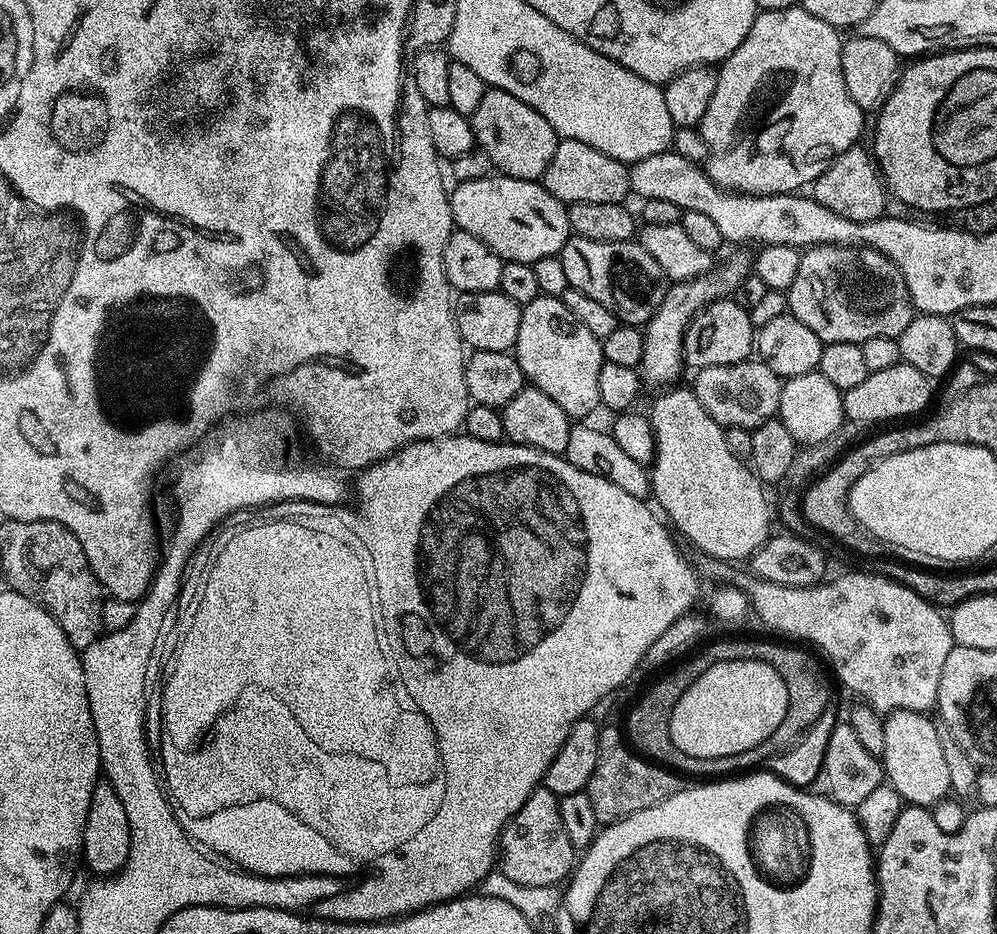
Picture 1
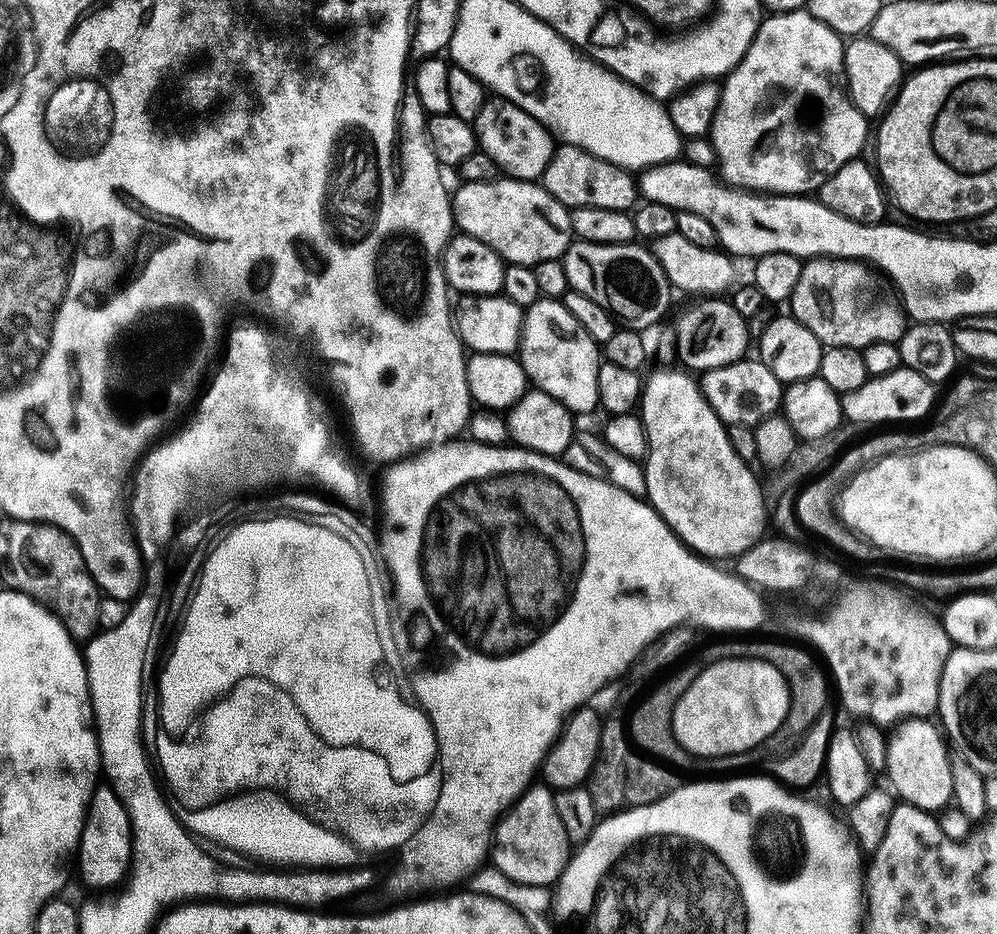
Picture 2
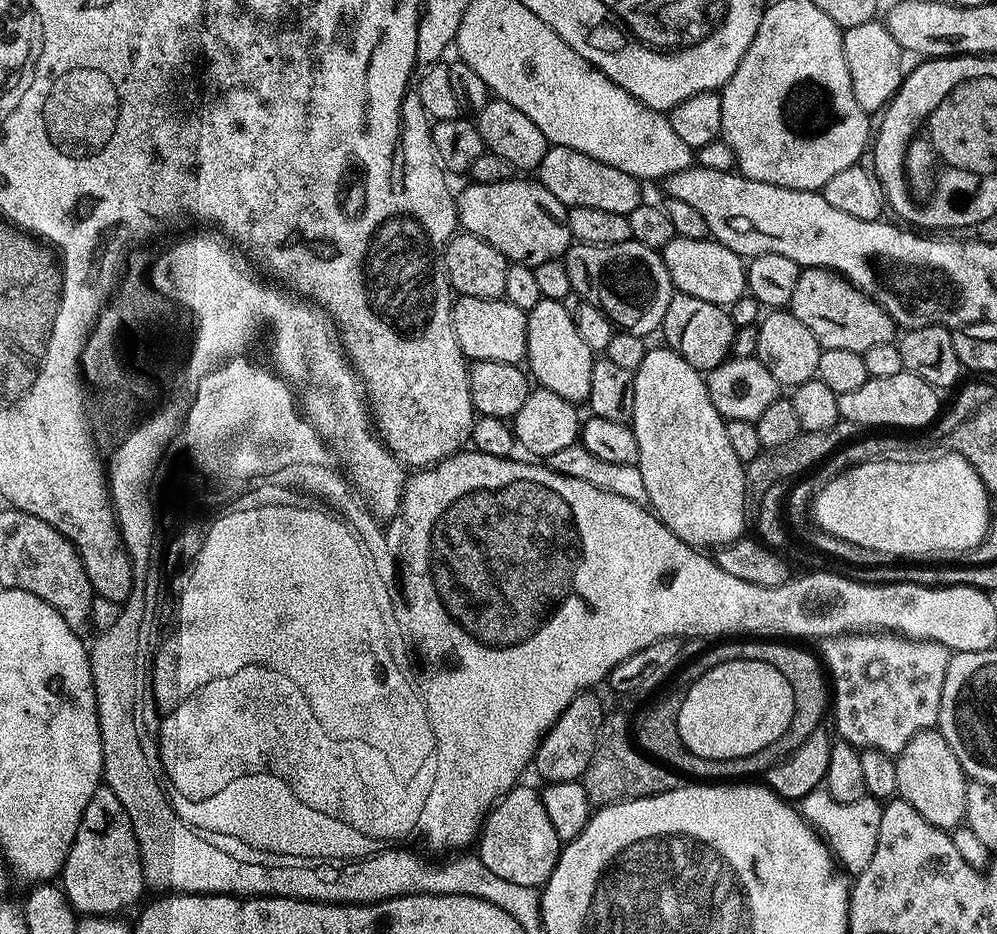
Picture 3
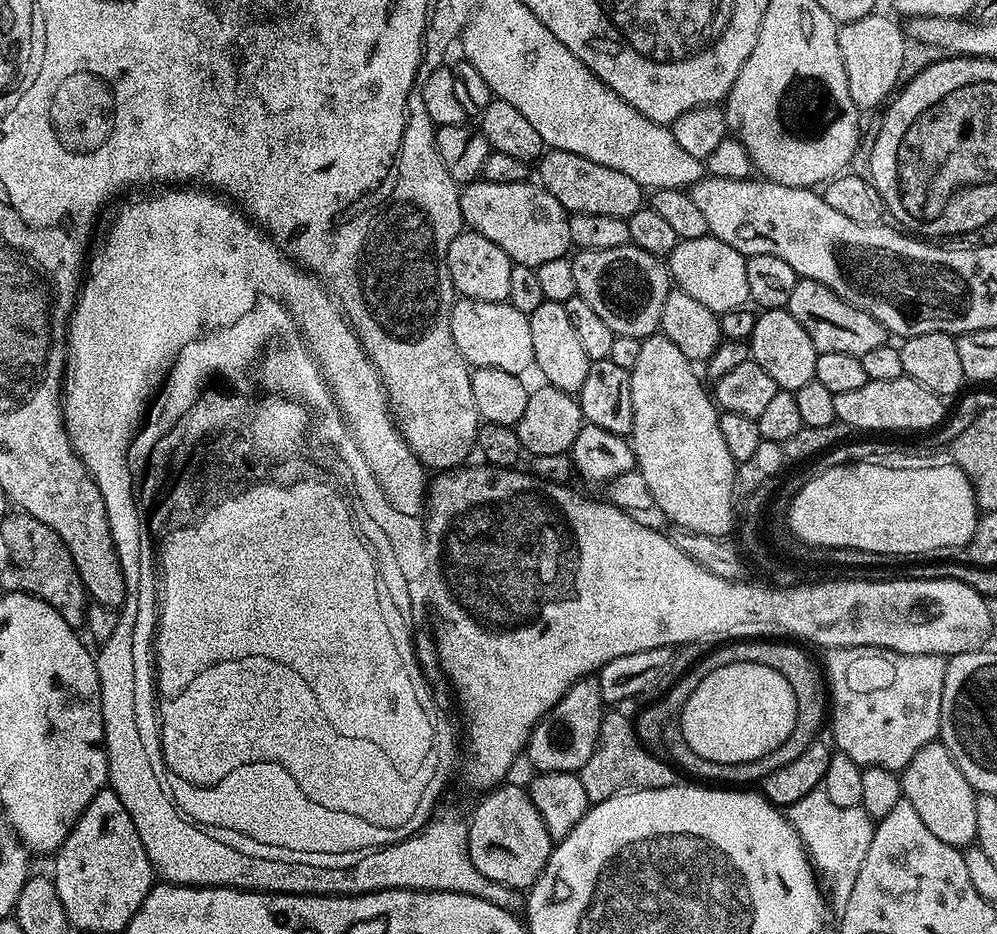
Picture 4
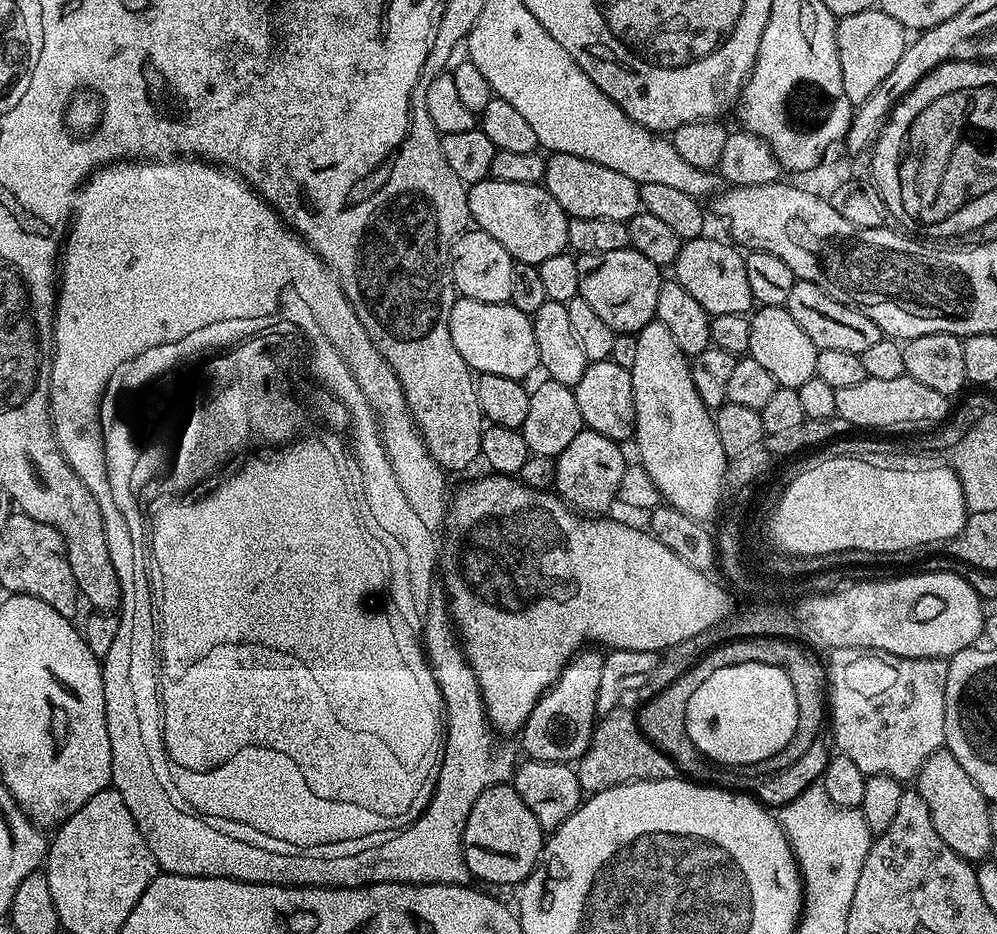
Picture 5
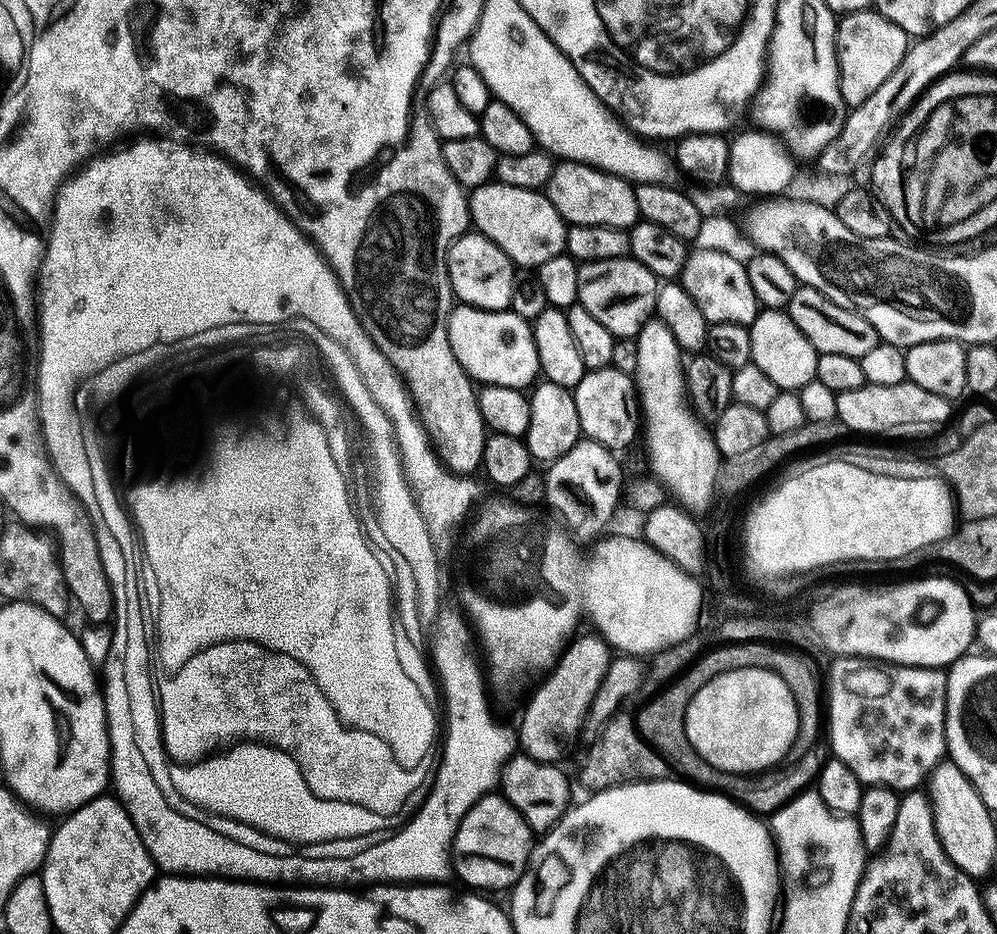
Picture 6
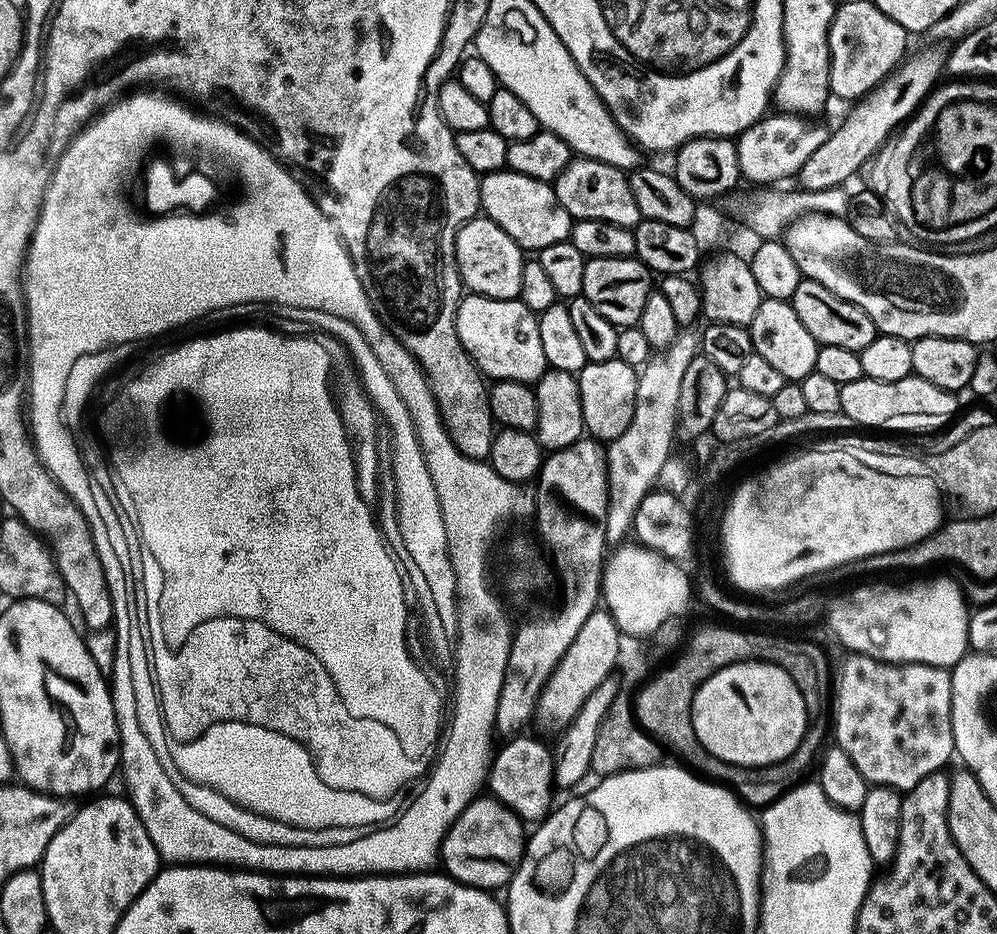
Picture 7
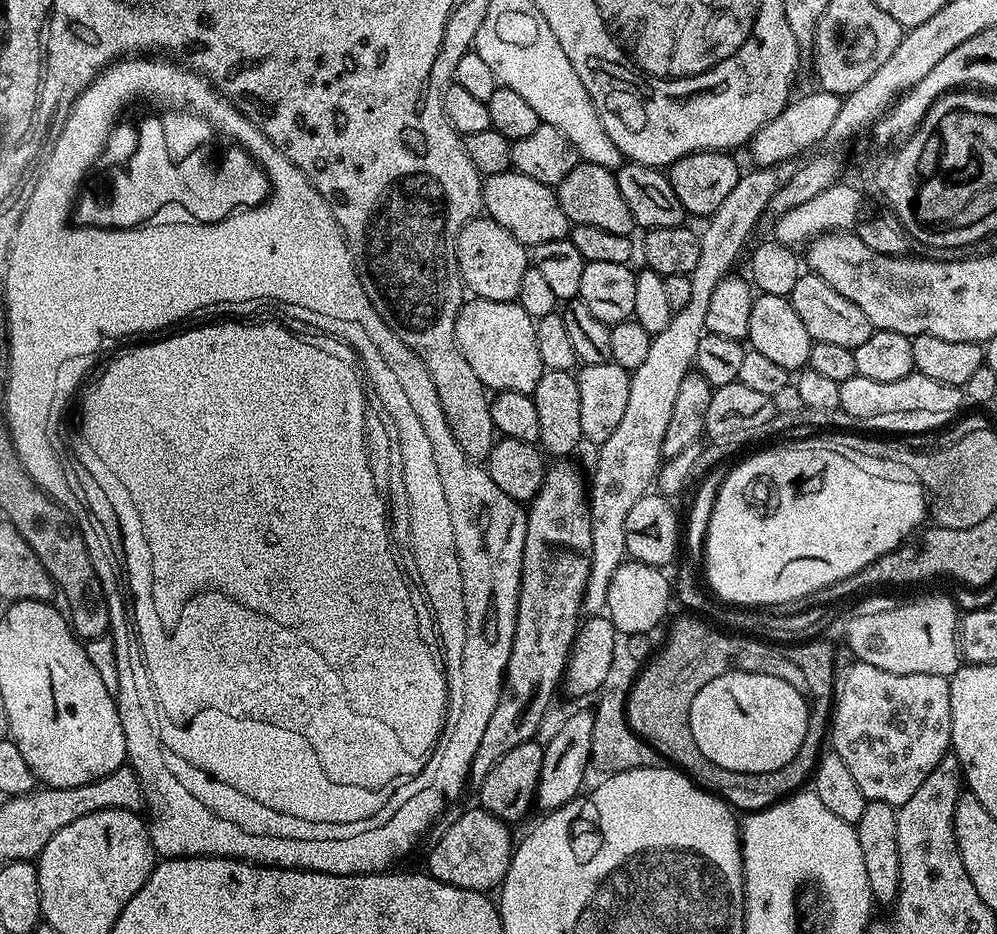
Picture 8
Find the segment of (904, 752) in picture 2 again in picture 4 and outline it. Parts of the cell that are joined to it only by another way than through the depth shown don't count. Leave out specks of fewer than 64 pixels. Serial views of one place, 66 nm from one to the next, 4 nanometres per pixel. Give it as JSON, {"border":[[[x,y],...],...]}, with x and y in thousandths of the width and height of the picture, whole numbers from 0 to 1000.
{"border":[[[936,794],[925,799],[921,807],[907,821],[905,828],[905,852],[917,863],[921,876],[929,880],[929,889],[937,897],[966,909],[967,904],[975,904],[979,898],[979,845],[969,837],[965,824],[949,803],[946,794]]]}

